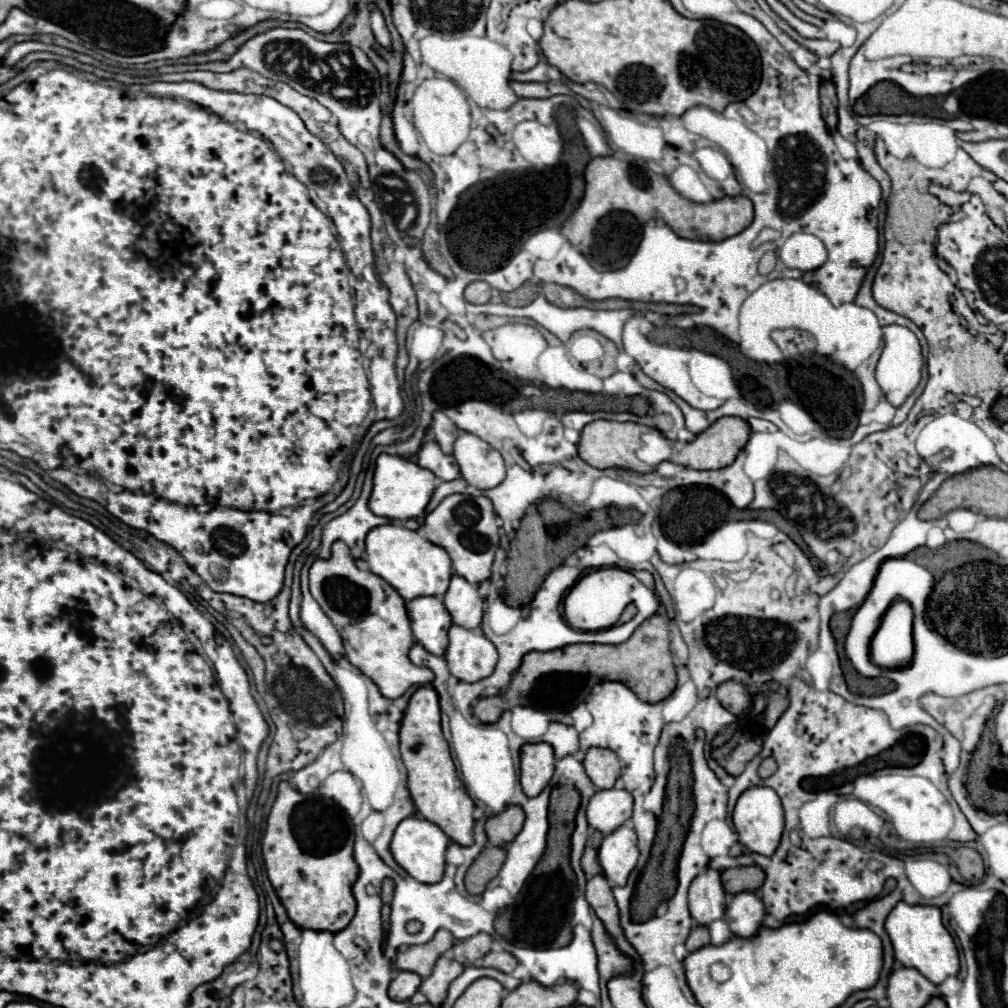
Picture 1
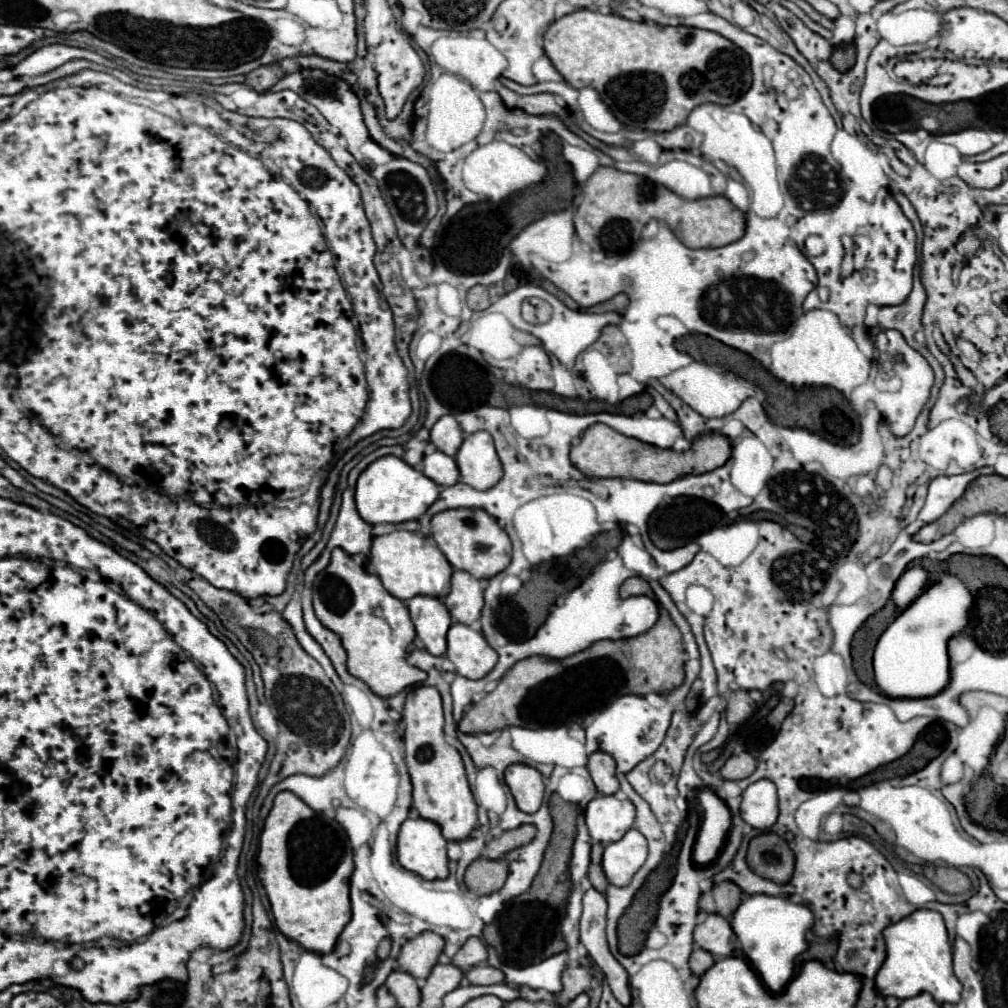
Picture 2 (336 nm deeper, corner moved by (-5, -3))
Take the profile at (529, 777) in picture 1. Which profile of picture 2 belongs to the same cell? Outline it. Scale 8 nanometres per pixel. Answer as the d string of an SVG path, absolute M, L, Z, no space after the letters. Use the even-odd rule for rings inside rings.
M516 763L504 771L504 781L510 787L516 805L524 813L536 813L544 795L544 779L534 767Z

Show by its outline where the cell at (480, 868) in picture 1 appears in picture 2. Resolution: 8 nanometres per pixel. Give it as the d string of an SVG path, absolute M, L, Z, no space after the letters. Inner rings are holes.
M476 859L466 869L464 885L476 895L488 895L502 889L502 885L506 883L506 877L508 877L506 859L498 859L498 861Z

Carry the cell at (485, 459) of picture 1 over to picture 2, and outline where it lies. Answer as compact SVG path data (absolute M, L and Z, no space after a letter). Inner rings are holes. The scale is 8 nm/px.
M486 431L468 435L456 455L462 481L474 489L490 489L502 479L500 459L496 455L492 437Z

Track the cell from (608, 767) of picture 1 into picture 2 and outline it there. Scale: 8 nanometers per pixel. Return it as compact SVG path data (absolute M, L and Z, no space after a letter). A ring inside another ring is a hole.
M604 751L592 753L588 757L588 771L590 771L592 781L600 795L614 795L618 791L616 763L608 753L604 753Z

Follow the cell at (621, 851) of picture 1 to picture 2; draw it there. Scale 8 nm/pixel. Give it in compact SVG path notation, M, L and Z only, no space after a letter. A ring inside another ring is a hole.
M630 829L620 841L608 843L604 847L602 869L606 879L616 887L626 887L632 875L644 865L648 855L646 839L640 831Z

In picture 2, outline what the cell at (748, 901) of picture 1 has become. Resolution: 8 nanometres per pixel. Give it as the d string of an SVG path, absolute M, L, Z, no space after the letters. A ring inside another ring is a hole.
M750 895L736 909L730 925L742 945L742 951L762 977L764 985L772 993L782 993L794 977L796 957L810 947L810 935L814 927L814 915L810 907L804 903L792 903L786 897Z

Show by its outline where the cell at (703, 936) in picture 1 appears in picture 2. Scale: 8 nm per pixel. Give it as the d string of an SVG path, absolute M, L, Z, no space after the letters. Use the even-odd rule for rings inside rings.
M694 949L692 955L690 955L690 969L694 975L704 975L704 971L708 971L710 967L714 965L714 959L712 955L708 955L708 951L700 951L700 949Z

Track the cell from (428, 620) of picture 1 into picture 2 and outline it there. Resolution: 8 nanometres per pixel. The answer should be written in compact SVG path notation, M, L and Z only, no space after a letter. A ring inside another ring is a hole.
M416 595L406 601L416 637L424 643L424 649L432 655L446 653L446 633L452 625L452 617L442 601L426 595Z

